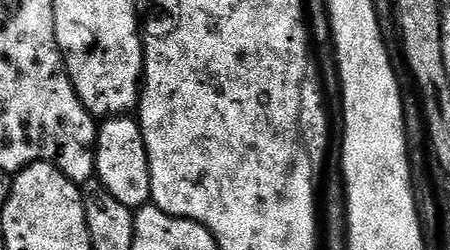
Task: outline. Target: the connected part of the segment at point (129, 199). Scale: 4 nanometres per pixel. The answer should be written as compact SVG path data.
M120 115L105 120L98 128L98 143L94 146L94 169L98 180L105 185L108 193L132 209L145 207L150 197L150 162L148 149L144 145L144 133L137 118Z

